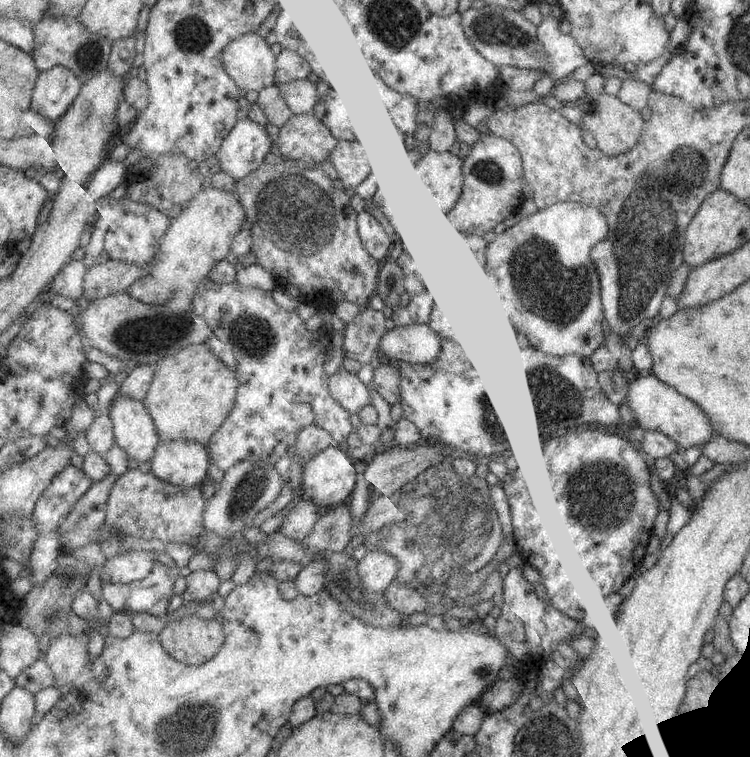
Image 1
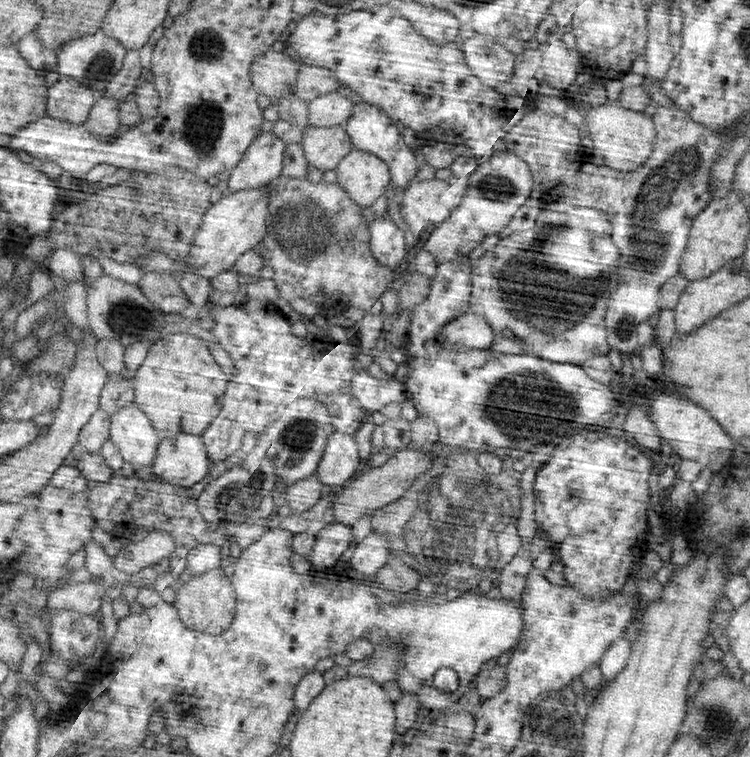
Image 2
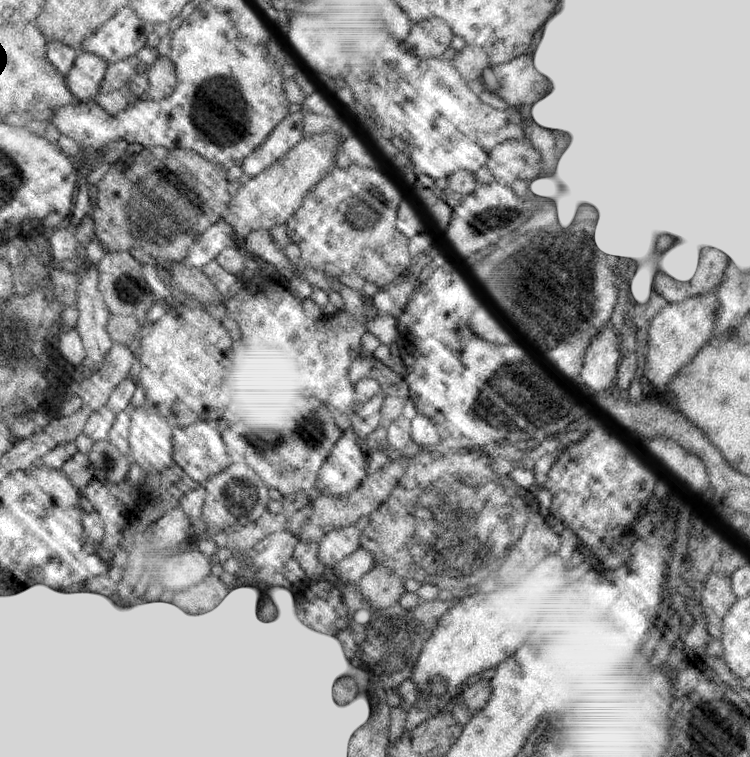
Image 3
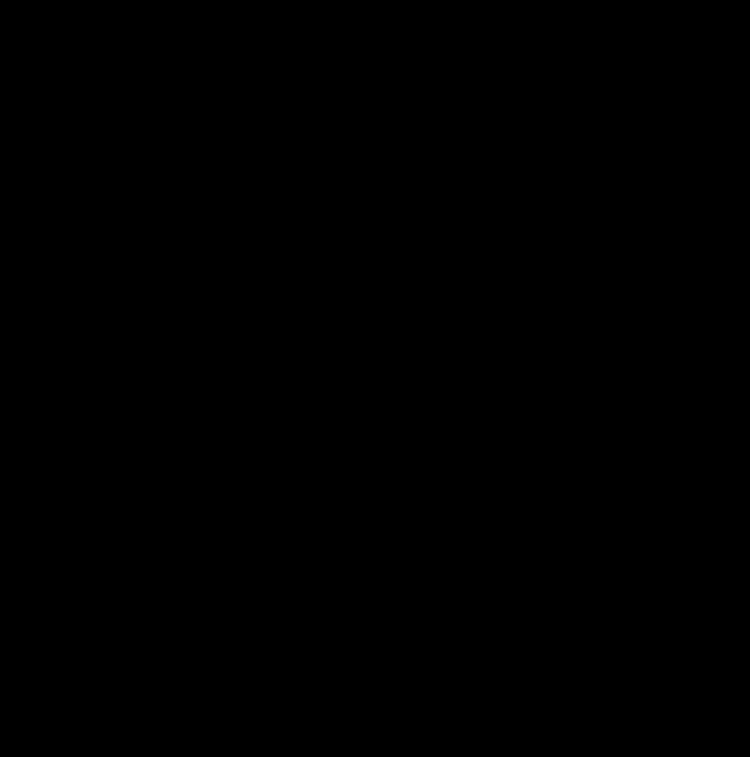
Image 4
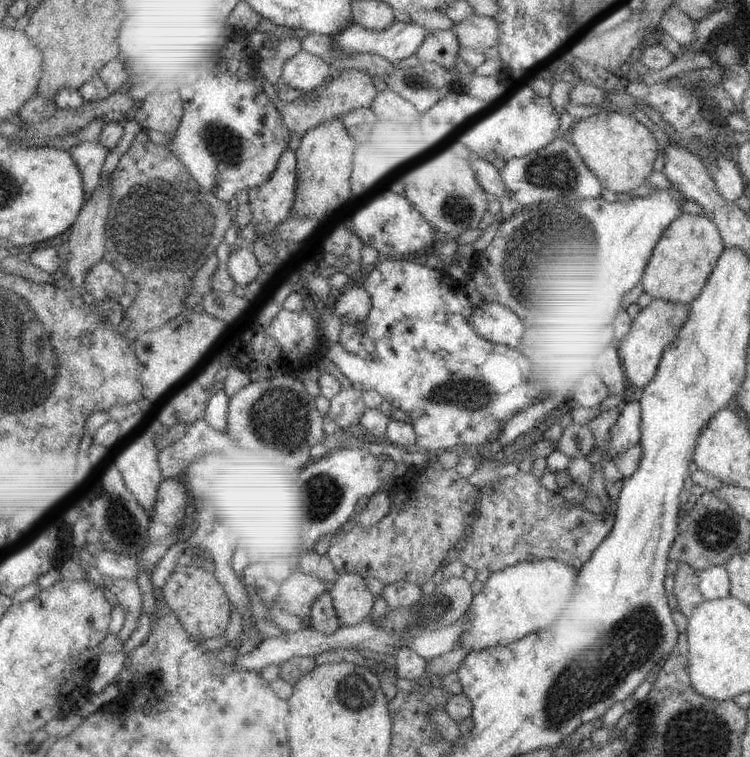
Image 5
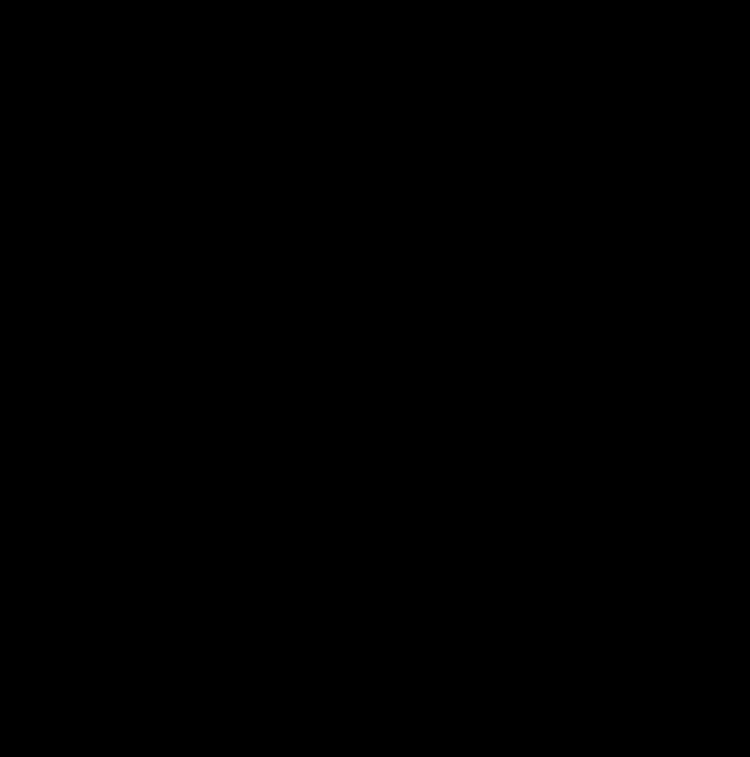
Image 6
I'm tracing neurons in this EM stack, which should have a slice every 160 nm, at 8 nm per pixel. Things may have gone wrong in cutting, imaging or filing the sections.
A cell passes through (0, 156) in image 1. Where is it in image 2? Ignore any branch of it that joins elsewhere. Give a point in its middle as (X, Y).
(208, 114)

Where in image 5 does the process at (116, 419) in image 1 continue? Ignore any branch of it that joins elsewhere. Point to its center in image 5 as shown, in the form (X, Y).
(137, 457)

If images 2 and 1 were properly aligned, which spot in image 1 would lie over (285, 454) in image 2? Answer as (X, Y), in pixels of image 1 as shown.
(277, 479)

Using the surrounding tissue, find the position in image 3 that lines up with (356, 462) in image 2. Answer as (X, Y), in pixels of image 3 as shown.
(357, 465)

